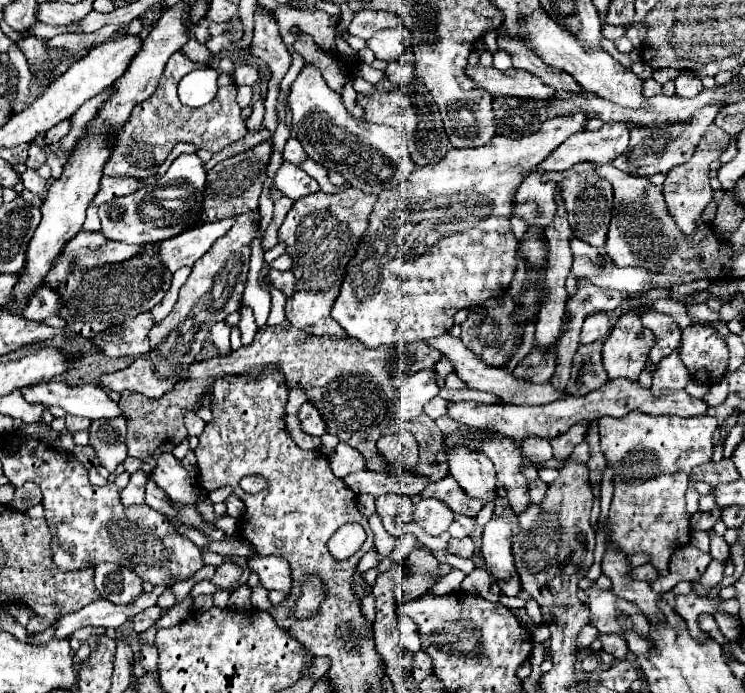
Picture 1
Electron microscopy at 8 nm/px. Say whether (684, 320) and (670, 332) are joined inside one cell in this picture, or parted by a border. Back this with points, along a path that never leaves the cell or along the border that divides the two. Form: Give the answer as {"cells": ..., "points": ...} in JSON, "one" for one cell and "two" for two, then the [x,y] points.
{"cells":"two","points":[[660,313],[663,313],[664,315],[669,315],[672,319],[674,319],[674,321],[677,321],[681,329]]}

